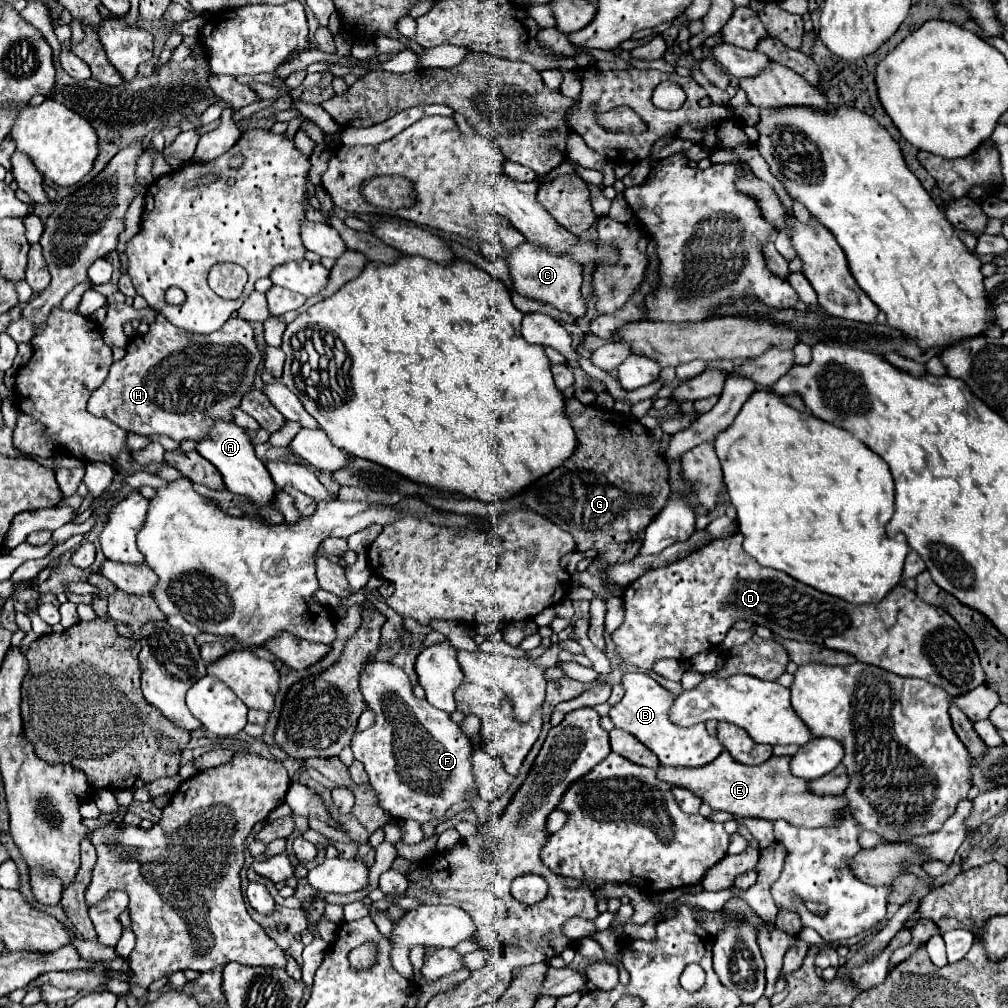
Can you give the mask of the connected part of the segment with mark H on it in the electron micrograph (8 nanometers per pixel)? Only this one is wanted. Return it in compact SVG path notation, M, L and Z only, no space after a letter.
M161 314L149 326L149 332L143 336L133 336L127 346L125 358L113 362L111 372L101 388L97 388L87 404L87 410L93 416L109 418L127 432L151 436L169 436L177 442L181 440L201 440L215 418L231 420L231 408L241 402L243 394L253 386L257 366L261 362L261 352L253 340L253 328L241 318L229 318L223 328L213 334L193 334L171 326Z

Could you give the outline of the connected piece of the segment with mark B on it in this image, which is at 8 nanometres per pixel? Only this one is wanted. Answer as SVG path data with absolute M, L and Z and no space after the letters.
M633 672L623 676L625 696L619 704L611 706L609 714L613 718L613 724L625 732L631 732L639 742L643 742L649 750L655 752L661 764L673 764L673 766L703 766L715 760L723 752L723 744L719 744L717 738L709 736L703 722L693 724L691 728L679 728L671 722L669 710L675 702L675 694L663 688L659 682L655 682L649 674Z

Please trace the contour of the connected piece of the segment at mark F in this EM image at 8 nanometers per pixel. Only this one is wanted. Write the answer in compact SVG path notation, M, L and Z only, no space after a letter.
M371 662L371 670L365 668L361 674L361 692L367 706L375 712L375 724L355 734L355 738L351 740L351 750L355 760L363 762L379 806L387 810L395 820L411 818L419 824L427 824L431 820L447 820L451 806L467 800L467 792L477 790L471 764L473 748L469 738L447 712L427 704L427 700L415 698L411 680L401 668L393 666L391 662Z

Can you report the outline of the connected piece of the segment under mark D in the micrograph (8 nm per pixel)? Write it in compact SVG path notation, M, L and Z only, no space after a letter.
M737 532L725 540L713 540L711 544L691 552L689 556L675 560L663 568L651 568L623 592L625 622L611 634L615 650L625 664L641 670L651 670L659 658L689 660L699 652L713 650L719 646L727 630L737 620L747 620L753 626L765 626L775 636L799 642L819 644L831 650L853 654L859 662L881 666L899 676L923 678L935 686L941 686L949 696L959 696L985 682L985 672L979 664L971 638L959 628L959 624L941 608L925 604L915 592L909 592L903 584L897 584L879 604L851 604L841 598L819 592L799 580L771 570L743 550L743 534Z

